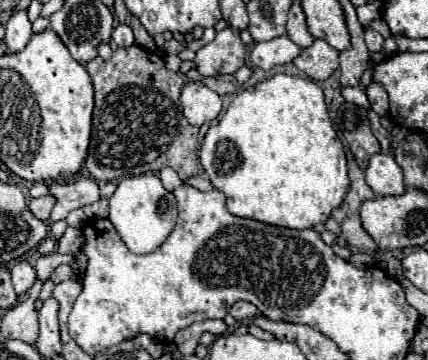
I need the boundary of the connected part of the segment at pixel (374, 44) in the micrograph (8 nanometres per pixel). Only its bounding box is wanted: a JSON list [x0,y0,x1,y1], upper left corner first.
[366,29,384,53]

